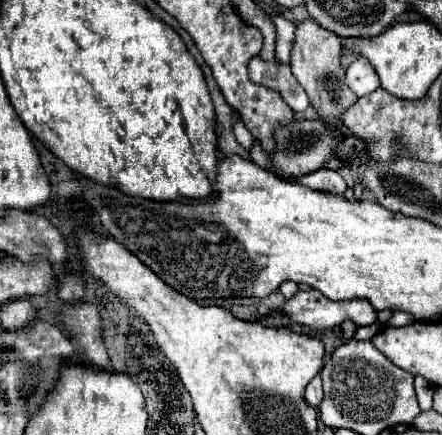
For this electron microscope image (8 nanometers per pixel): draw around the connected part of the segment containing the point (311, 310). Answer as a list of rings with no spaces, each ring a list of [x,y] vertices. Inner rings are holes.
[[[298,291],[292,299],[286,299],[280,307],[294,323],[314,327],[314,329],[328,329],[336,327],[342,321],[350,319],[356,325],[372,325],[376,323],[376,311],[368,301],[328,301],[320,291]]]

